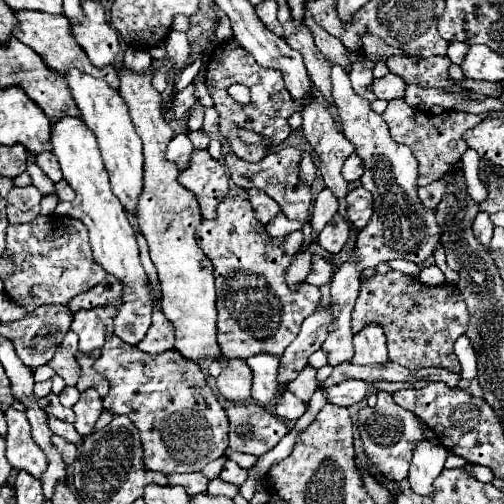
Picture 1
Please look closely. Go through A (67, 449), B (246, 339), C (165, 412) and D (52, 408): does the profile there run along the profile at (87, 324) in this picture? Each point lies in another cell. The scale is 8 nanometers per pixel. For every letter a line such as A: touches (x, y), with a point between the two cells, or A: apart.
A: apart
B: apart
C: touches (105, 340)
D: apart

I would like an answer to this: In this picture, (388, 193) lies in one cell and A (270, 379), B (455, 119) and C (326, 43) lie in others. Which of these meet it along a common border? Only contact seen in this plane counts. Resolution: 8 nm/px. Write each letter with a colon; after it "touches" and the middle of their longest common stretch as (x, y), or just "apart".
A: apart
B: touches (388, 127)
C: touches (340, 65)

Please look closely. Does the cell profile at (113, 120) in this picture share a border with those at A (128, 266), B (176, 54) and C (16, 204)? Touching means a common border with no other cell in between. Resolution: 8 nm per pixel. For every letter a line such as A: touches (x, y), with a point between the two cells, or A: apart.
A: touches (103, 163)
B: apart
C: apart

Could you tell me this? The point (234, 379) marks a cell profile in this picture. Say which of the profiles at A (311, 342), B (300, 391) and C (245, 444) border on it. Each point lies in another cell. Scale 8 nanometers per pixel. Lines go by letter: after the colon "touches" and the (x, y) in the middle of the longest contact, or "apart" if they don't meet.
A: apart
B: apart
C: touches (240, 403)

